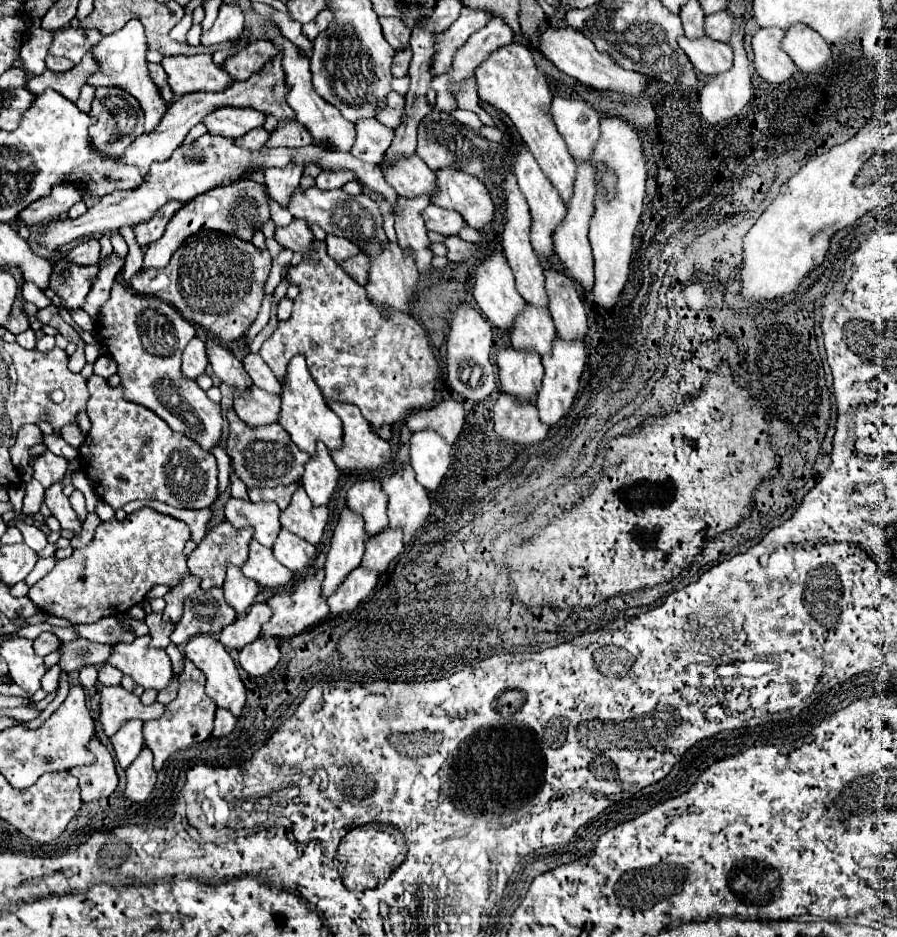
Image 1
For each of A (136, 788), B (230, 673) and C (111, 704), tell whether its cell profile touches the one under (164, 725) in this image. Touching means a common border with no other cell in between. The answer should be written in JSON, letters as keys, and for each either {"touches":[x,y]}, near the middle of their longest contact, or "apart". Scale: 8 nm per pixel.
{"A":{"touches":[153,757]},"B":{"touches":[205,679]},"C":{"touches":[158,717]}}

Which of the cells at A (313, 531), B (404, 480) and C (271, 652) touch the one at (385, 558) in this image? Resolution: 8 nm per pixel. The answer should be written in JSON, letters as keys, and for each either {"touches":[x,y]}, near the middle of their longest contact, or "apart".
{"A":"apart","B":{"touches":[401,529]},"C":"apart"}

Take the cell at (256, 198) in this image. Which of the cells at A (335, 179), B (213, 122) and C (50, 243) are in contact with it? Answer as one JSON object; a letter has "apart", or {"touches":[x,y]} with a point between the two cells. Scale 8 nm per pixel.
{"A":"apart","B":"apart","C":{"touches":[210,188]}}

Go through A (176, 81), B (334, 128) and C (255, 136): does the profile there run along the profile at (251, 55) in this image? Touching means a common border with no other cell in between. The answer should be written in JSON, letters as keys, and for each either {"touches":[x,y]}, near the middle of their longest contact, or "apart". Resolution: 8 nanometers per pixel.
{"A":{"touches":[227,72]},"B":{"touches":[274,44]},"C":"apart"}

